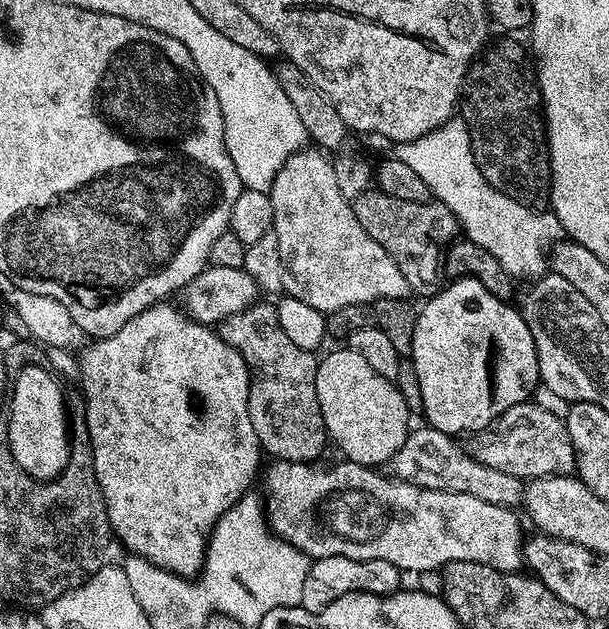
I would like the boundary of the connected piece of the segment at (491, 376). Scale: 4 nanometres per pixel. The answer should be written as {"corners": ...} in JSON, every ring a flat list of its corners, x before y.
{"corners":[[470,277,448,282,424,303,427,304,420,306,415,316,409,362,415,370,415,383,430,426,452,437,459,437,462,431,478,433,492,426,513,405,528,402,534,396,535,388,541,383,539,358,533,333,525,325,518,306,510,307,508,300,497,298,481,281]]}

